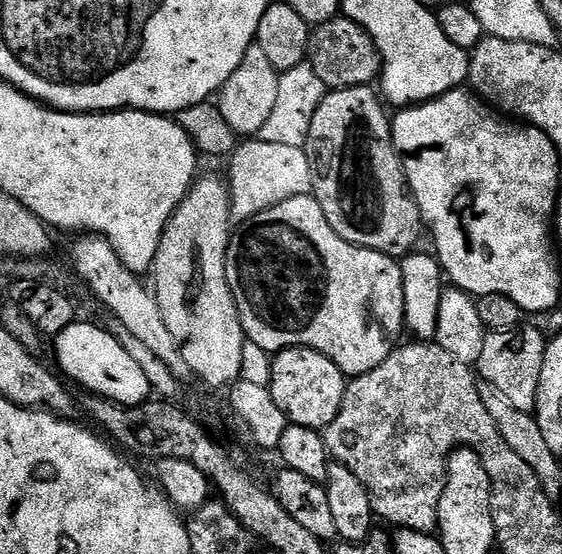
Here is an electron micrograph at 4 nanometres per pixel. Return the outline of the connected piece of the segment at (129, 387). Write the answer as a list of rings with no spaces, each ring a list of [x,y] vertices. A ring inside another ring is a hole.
[[[81,319],[67,327],[67,331],[60,333],[55,339],[55,345],[57,361],[62,369],[60,372],[70,382],[78,381],[82,390],[118,401],[120,405],[142,405],[150,400],[151,390],[147,375],[143,375],[143,367],[139,367],[139,363],[135,363],[135,359],[131,359],[131,355],[123,351],[123,347],[113,338],[108,328],[101,326],[100,329],[99,326],[88,325]]]

